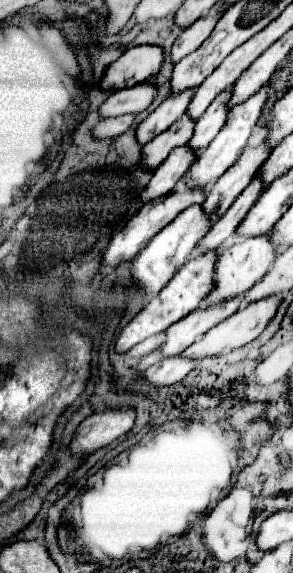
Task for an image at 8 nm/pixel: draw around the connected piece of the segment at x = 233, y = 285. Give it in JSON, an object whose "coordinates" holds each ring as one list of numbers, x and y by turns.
{"coordinates":[[271,232,253,236,253,238,233,236,231,240,227,240,227,244,219,250,215,292,203,302,203,306,211,304,213,300,225,300,227,296,239,296,239,292,247,292,249,288,253,288,253,284,259,282,269,272,271,264,275,262,275,256,277,256,275,250,277,248,271,244]]}

